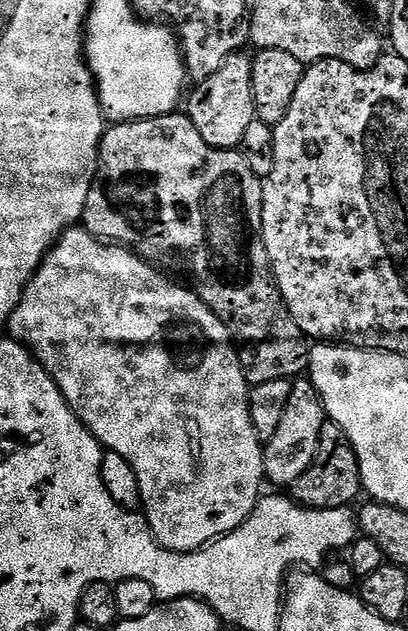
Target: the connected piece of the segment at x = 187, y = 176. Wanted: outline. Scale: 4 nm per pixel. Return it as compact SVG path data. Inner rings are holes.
M187 114L159 116L158 118L150 118L149 120L128 120L124 124L112 124L100 140L100 158L96 165L96 181L92 183L90 198L86 198L86 210L84 211L84 219L82 221L82 227L91 236L96 236L105 242L130 248L137 256L142 257L149 264L163 270L165 273L173 274L172 272L177 272L178 275L192 280L188 282L190 282L191 287L194 289L197 298L223 322L228 328L228 331L232 333L233 341L240 343L238 348L240 365L246 374L249 385L252 386L261 384L262 382L292 380L301 374L307 373L308 354L310 351L309 337L305 336L304 332L298 326L298 322L294 322L294 318L288 309L288 304L278 290L276 279L272 273L272 263L266 254L266 246L264 245L263 239L258 235L257 229L253 225L252 228L248 225L247 218L240 213L239 206L232 201L236 196L236 192L232 188L238 187L240 180L249 180L252 182L256 179L254 170L250 170L250 166L246 162L243 152L231 148L211 148L202 138L202 134L198 134L197 128L194 127L194 122Z

